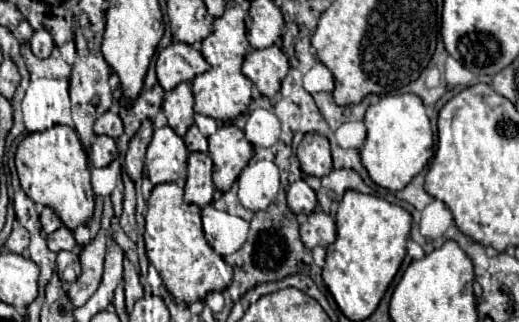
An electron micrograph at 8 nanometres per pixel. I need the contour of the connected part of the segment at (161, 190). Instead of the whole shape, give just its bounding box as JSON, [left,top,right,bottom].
[145,182,233,302]

